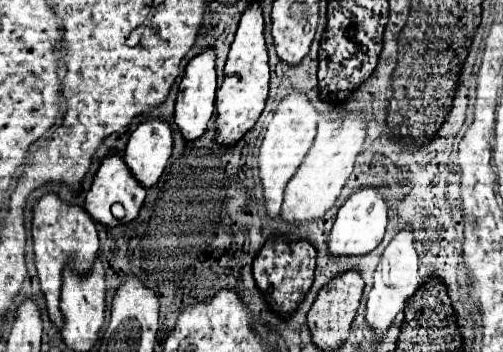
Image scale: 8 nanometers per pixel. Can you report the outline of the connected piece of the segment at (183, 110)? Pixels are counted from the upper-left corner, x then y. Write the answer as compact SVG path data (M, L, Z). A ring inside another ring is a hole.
M215 47L203 49L197 57L193 57L187 67L185 75L179 85L179 95L177 95L177 105L175 105L175 123L181 129L183 137L193 141L201 137L207 129L207 123L213 115L213 105L215 105L215 91L217 91L217 73L215 73Z

